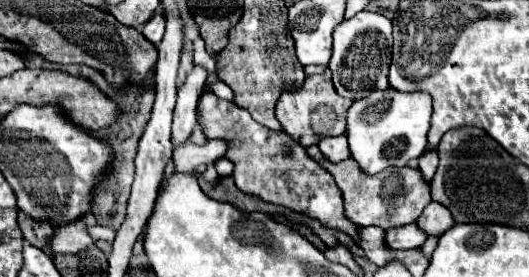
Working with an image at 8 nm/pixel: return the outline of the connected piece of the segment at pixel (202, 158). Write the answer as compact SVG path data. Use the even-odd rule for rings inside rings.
M209 139L203 147L197 147L193 143L183 143L179 147L175 147L173 153L173 161L175 161L175 171L191 171L199 165L209 165L215 163L217 157L223 157L227 153L229 141L221 141L221 139Z

